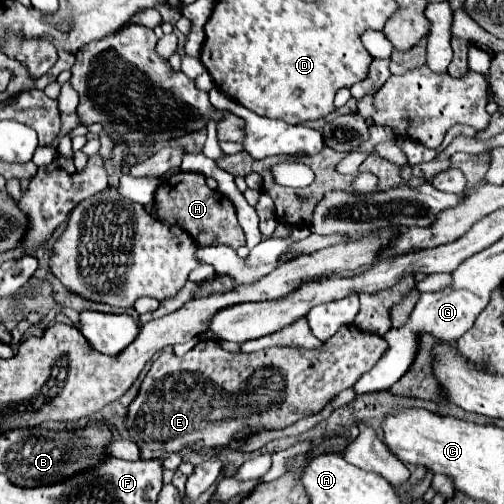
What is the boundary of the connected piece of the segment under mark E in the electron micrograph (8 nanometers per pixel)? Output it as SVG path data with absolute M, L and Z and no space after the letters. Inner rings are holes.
M344 325L342 329L338 329L338 333L334 337L330 337L322 347L318 349L300 349L300 347L268 347L268 349L262 349L262 351L254 351L254 353L228 353L224 349L220 349L220 345L216 345L216 341L200 341L192 351L188 351L184 357L178 357L174 353L162 353L150 367L142 387L140 387L140 393L138 397L132 401L130 409L128 409L128 417L126 417L126 429L130 433L130 437L136 441L136 445L140 447L140 453L142 453L142 459L162 459L164 455L170 455L174 451L196 451L196 449L216 449L216 447L226 447L228 445L228 439L230 439L230 433L234 433L234 429L238 429L238 425L266 425L266 429L284 429L288 425L292 425L294 421L302 419L304 415L310 415L310 413L318 413L326 407L326 403L336 397L340 391L348 389L354 385L354 381L358 381L358 377L362 377L362 373L366 373L366 369L372 369L374 363L378 361L378 357L382 357L382 353L386 351L386 341L380 337L380 335L374 335L374 333L368 333L368 331L362 331L354 325ZM264 385L286 385L286 387L280 387L280 403L276 399L272 399L272 395L264 395Z

